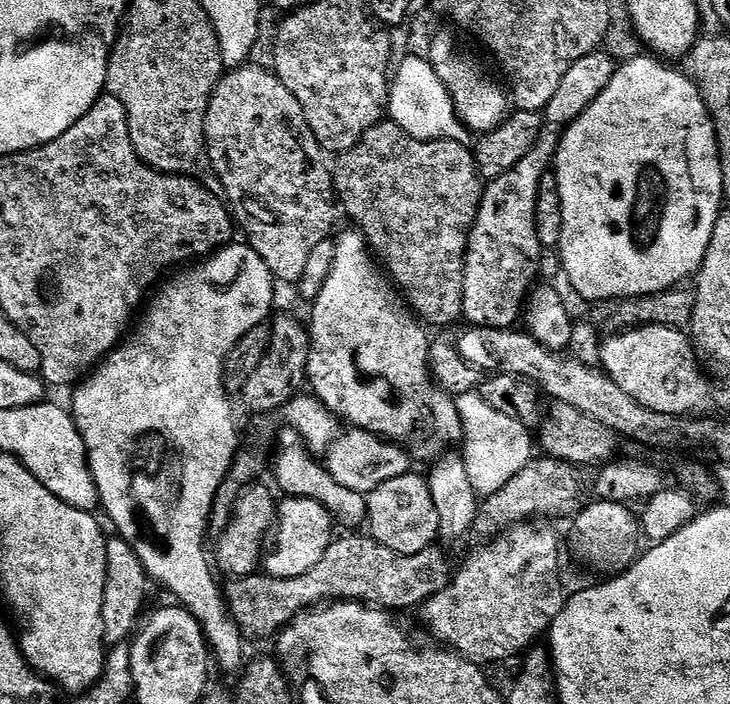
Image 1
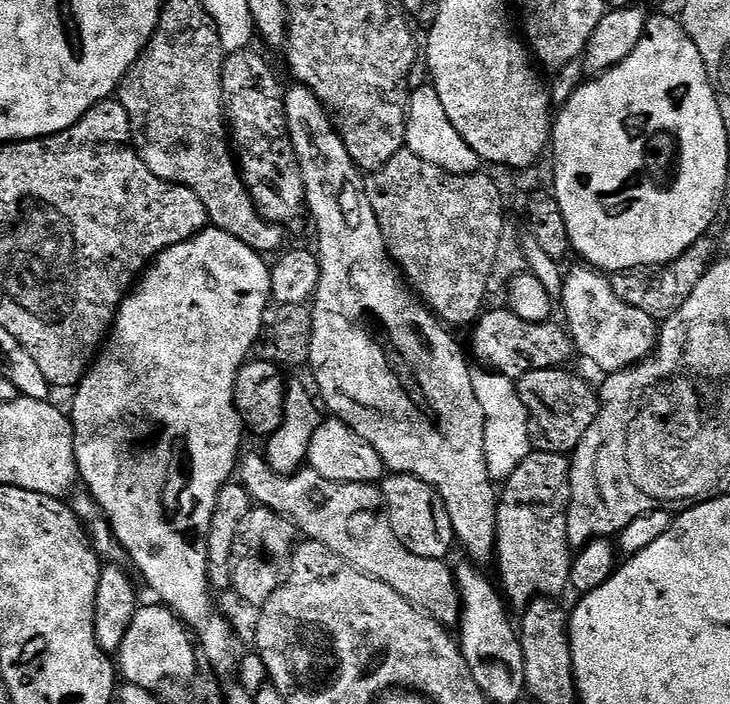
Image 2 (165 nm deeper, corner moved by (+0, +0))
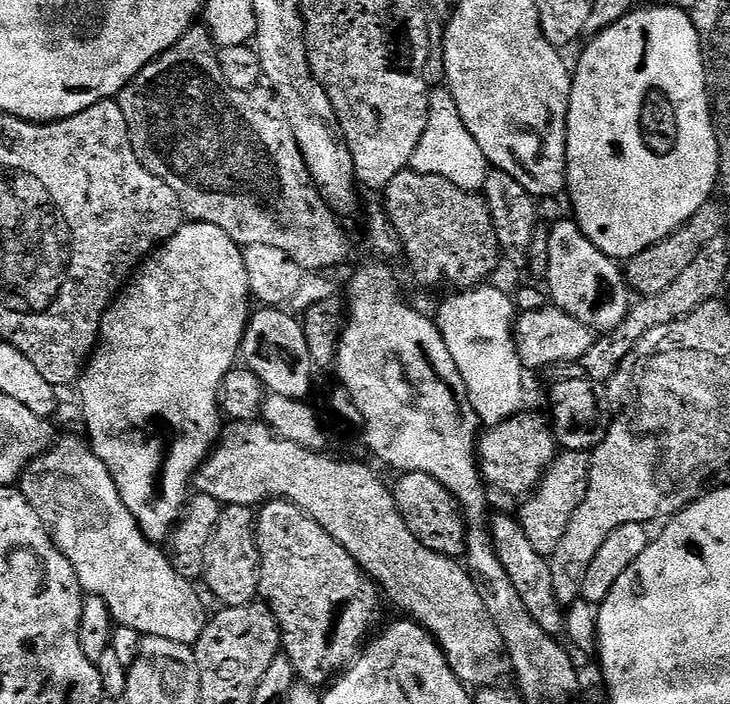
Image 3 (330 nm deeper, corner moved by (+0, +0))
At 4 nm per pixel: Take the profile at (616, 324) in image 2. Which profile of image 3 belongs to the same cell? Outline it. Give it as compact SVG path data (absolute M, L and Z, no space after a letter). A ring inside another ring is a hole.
M575 219L560 220L549 227L550 262L546 277L547 295L551 303L562 309L570 318L578 318L597 334L607 334L628 317L630 289L625 273L617 261L612 260L586 234L582 234Z

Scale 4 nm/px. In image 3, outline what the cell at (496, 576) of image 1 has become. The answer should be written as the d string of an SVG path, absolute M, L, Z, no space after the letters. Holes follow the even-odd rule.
M561 451L556 460L549 466L548 473L540 479L540 485L523 501L518 519L526 538L530 538L530 546L540 556L551 557L552 552L562 542L562 534L566 534L566 526L570 526L570 518L574 518L574 510L582 506L582 498L586 498L590 466L589 453Z

